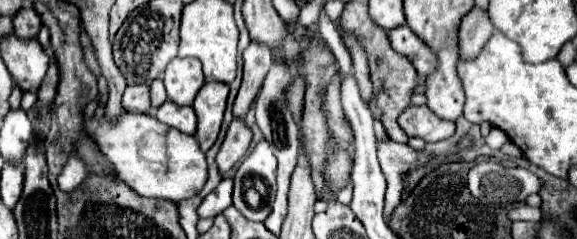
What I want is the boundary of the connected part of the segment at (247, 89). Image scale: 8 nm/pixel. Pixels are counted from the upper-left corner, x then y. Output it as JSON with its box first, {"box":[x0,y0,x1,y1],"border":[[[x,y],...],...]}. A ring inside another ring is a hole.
{"box":[234,42,272,120],"border":[[[250,42],[250,46],[244,50],[244,78],[242,78],[242,86],[240,86],[240,92],[234,102],[236,120],[246,118],[258,90],[262,88],[262,82],[264,82],[264,76],[266,76],[270,64],[272,64],[270,54],[266,54],[266,50],[262,50],[262,46],[254,46]]]}

